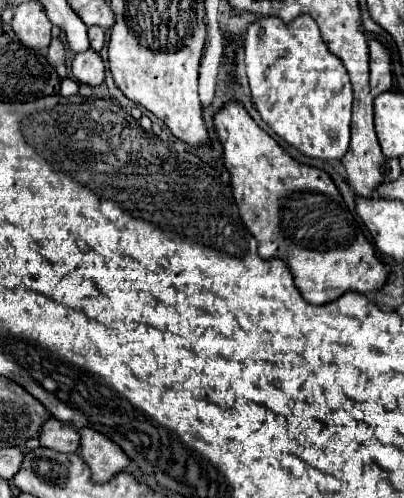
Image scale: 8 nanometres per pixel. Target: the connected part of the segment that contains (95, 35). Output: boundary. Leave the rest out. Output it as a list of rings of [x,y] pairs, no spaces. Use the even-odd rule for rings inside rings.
[[[91,26],[89,28],[89,42],[91,42],[91,48],[95,52],[99,52],[103,48],[103,44],[105,44],[105,30],[99,28],[99,26]]]

